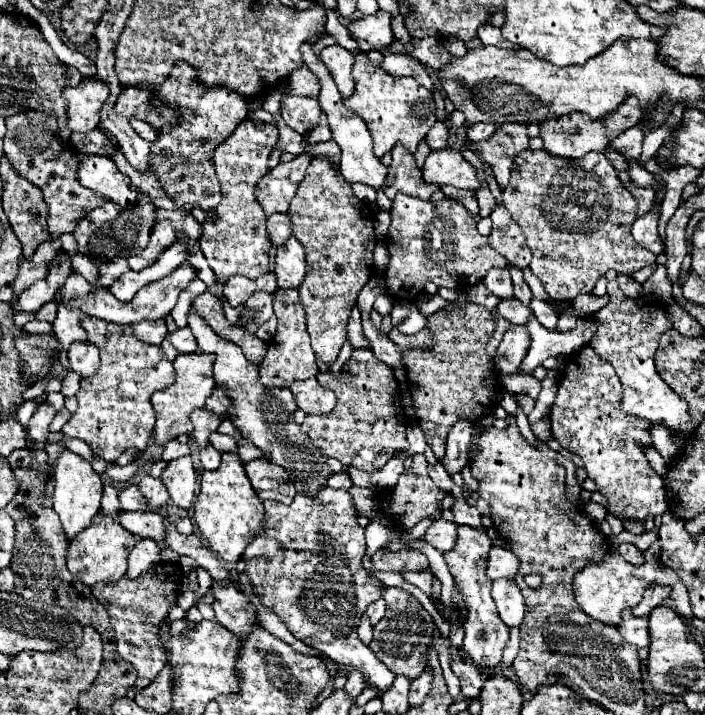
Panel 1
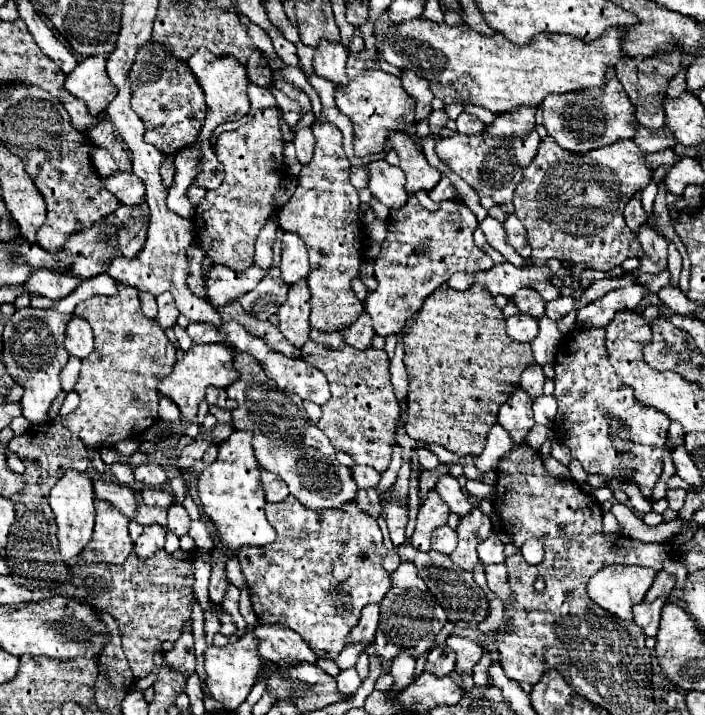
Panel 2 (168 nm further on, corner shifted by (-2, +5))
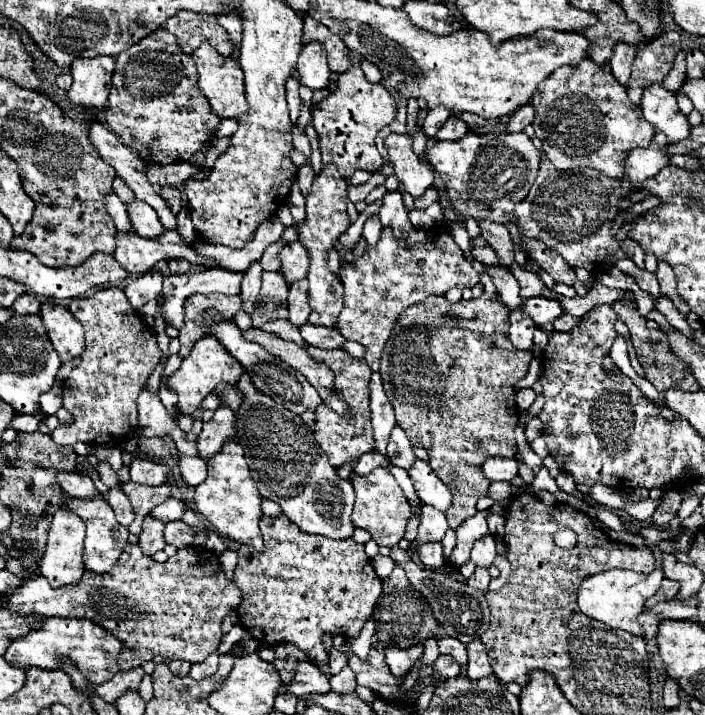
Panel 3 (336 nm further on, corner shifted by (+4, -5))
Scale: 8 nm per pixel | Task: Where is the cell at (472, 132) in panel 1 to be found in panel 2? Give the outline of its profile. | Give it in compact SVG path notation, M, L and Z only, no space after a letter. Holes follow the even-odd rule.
M462 112L458 118L456 118L456 124L458 124L458 132L460 134L482 134L486 124L482 120L478 120L476 116L470 116L466 112Z

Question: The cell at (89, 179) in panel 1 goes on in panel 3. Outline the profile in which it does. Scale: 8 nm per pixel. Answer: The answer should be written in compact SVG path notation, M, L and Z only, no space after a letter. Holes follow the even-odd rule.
M134 200L128 204L128 212L130 212L130 220L136 228L136 234L142 238L158 238L158 234L162 234L164 226L158 220L158 214L142 200Z

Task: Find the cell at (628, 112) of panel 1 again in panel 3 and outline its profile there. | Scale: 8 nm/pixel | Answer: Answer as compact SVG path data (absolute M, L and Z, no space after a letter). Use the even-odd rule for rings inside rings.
M622 42L618 46L614 46L614 58L610 58L610 66L612 66L614 78L622 86L626 86L626 82L630 78L630 68L632 68L632 62L634 62L634 54L636 54L634 46L626 46Z

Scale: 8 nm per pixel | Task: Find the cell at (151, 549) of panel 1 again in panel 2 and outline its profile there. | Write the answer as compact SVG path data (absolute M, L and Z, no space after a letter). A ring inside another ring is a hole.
M158 524L144 526L144 532L134 542L134 552L140 556L140 560L146 560L148 556L154 556L154 552L160 552L166 542L166 530Z

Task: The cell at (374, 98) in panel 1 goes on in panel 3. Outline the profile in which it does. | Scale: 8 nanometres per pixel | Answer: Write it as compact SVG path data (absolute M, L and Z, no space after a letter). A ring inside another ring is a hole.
M350 66L338 76L334 92L320 102L320 110L312 106L312 126L318 134L322 166L336 164L342 178L352 178L356 170L376 172L382 168L384 160L374 146L376 134L396 118L396 106L390 92L382 84L372 84L366 80L360 66Z

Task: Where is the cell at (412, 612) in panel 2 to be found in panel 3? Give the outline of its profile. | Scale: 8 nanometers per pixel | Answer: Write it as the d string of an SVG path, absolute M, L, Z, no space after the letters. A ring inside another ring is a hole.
M396 564L392 574L382 580L382 598L378 598L378 606L374 606L374 618L376 618L376 640L382 648L388 644L396 644L400 648L408 648L420 642L426 642L432 634L438 632L436 618L422 594L418 594L410 580L406 578L404 570Z

